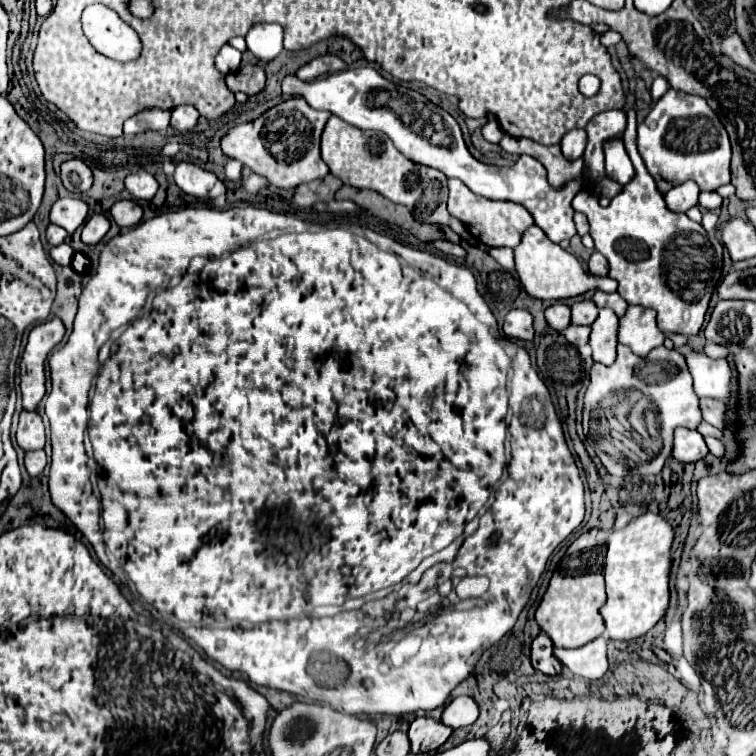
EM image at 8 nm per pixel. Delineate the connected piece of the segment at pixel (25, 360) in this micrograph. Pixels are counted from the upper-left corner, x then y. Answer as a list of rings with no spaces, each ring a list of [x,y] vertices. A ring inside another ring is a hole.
[[[50,318],[36,324],[28,334],[28,344],[20,360],[20,390],[26,410],[36,410],[42,400],[44,388],[44,360],[52,348],[56,348],[66,334],[66,328],[60,318]]]

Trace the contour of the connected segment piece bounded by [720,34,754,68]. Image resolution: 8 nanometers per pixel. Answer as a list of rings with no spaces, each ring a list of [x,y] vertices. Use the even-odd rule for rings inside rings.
[[[738,34],[724,36],[720,48],[722,48],[722,52],[724,52],[732,62],[736,62],[736,64],[740,64],[740,66],[744,66],[744,68],[752,68],[752,66],[754,66],[752,58],[750,58],[750,54],[748,54],[748,50],[746,50],[746,46],[744,46],[744,42],[740,40]]]

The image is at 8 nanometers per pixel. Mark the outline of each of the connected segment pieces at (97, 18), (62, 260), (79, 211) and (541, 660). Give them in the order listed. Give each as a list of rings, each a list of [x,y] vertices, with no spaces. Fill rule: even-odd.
[[[88,6],[82,12],[82,26],[86,38],[100,54],[120,62],[140,56],[140,40],[136,32],[108,6]]]
[[[60,244],[60,246],[50,248],[50,258],[52,258],[56,264],[60,264],[60,266],[70,266],[72,256],[74,256],[74,250],[72,250],[68,244]]]
[[[60,198],[54,202],[50,210],[50,222],[62,226],[68,234],[72,234],[88,214],[88,204],[80,198]]]
[[[540,632],[532,642],[532,666],[548,676],[556,676],[562,670],[560,662],[552,654],[552,640],[548,640],[544,632]]]

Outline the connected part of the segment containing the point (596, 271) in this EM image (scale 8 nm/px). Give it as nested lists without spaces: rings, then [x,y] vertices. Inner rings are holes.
[[[594,252],[588,260],[588,270],[594,276],[608,276],[608,260],[600,252]]]

